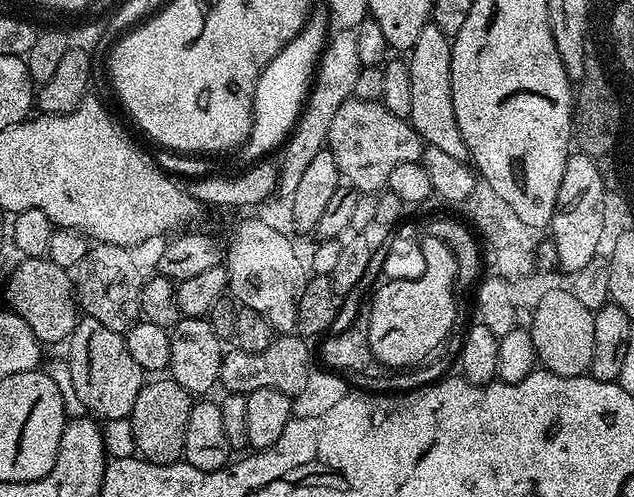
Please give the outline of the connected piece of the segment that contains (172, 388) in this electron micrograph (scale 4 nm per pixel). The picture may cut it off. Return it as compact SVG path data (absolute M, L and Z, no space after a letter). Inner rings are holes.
M151 378L137 394L137 402L133 402L133 410L129 417L135 451L151 464L167 465L176 463L185 446L185 426L189 426L189 414L193 403L192 393L183 389L176 380L170 378Z

